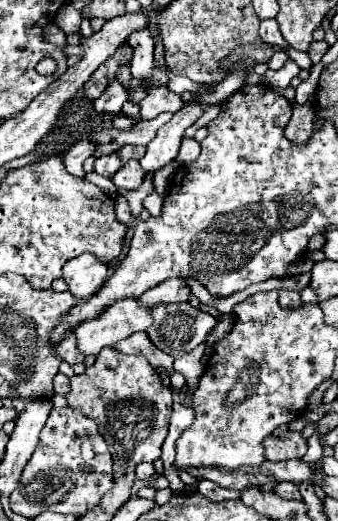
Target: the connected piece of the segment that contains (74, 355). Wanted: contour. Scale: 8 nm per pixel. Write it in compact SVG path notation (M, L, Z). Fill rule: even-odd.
M70 335L68 339L64 339L60 345L58 345L58 355L68 361L70 365L74 363L84 363L86 361L86 355L82 355L82 351L78 351L78 345L74 341L74 335Z

